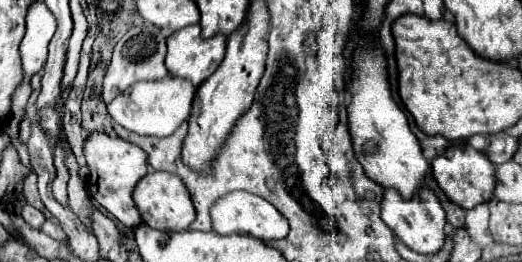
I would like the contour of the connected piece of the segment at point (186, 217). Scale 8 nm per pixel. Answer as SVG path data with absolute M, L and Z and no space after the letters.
M165 171L147 173L133 191L135 205L139 207L141 219L145 225L159 231L185 231L195 221L195 207L191 203L191 193L187 193L187 185L179 179L179 175L171 175Z

